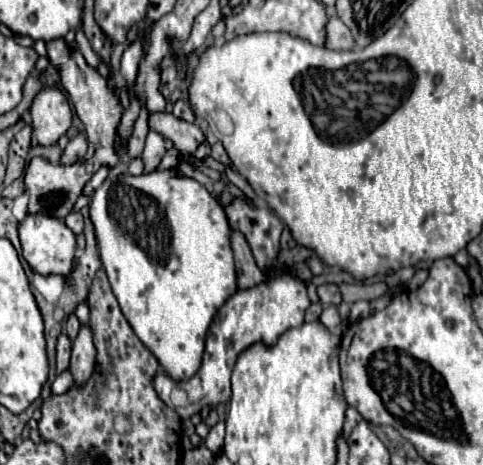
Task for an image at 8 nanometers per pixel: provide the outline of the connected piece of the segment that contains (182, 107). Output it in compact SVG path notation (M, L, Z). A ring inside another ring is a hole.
M180 98L176 104L174 104L174 114L182 120L188 120L188 122L194 122L194 112L190 110L186 98Z

